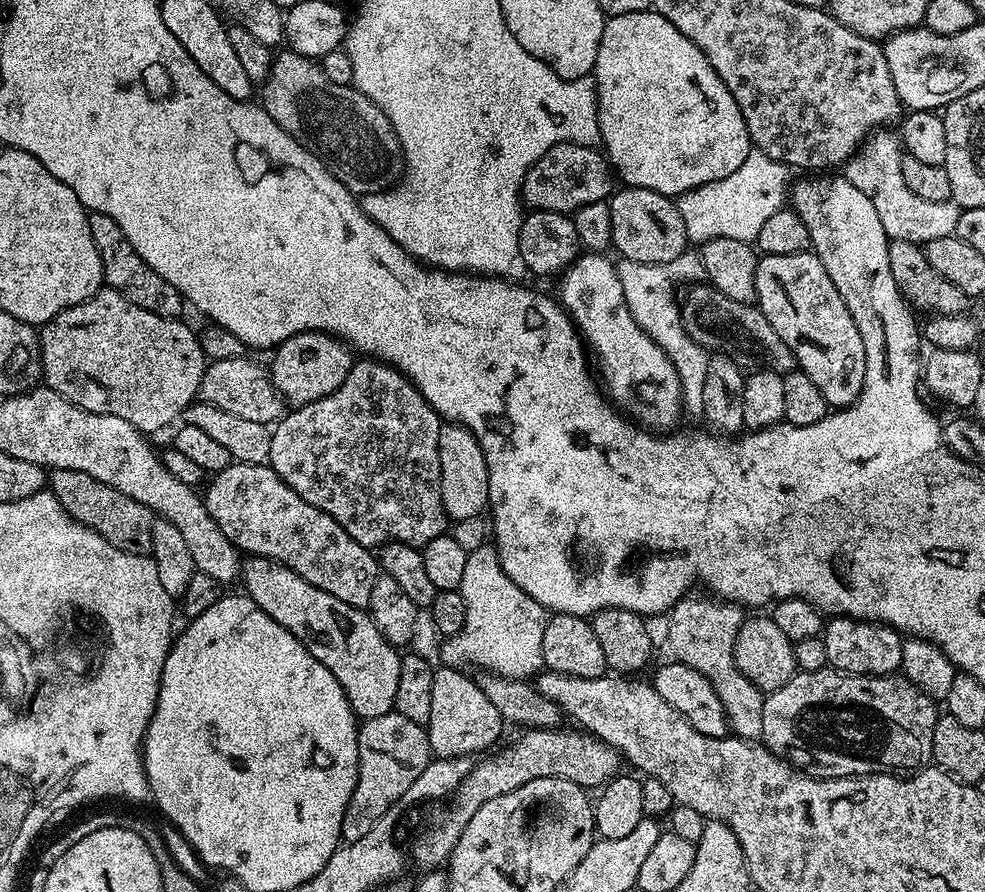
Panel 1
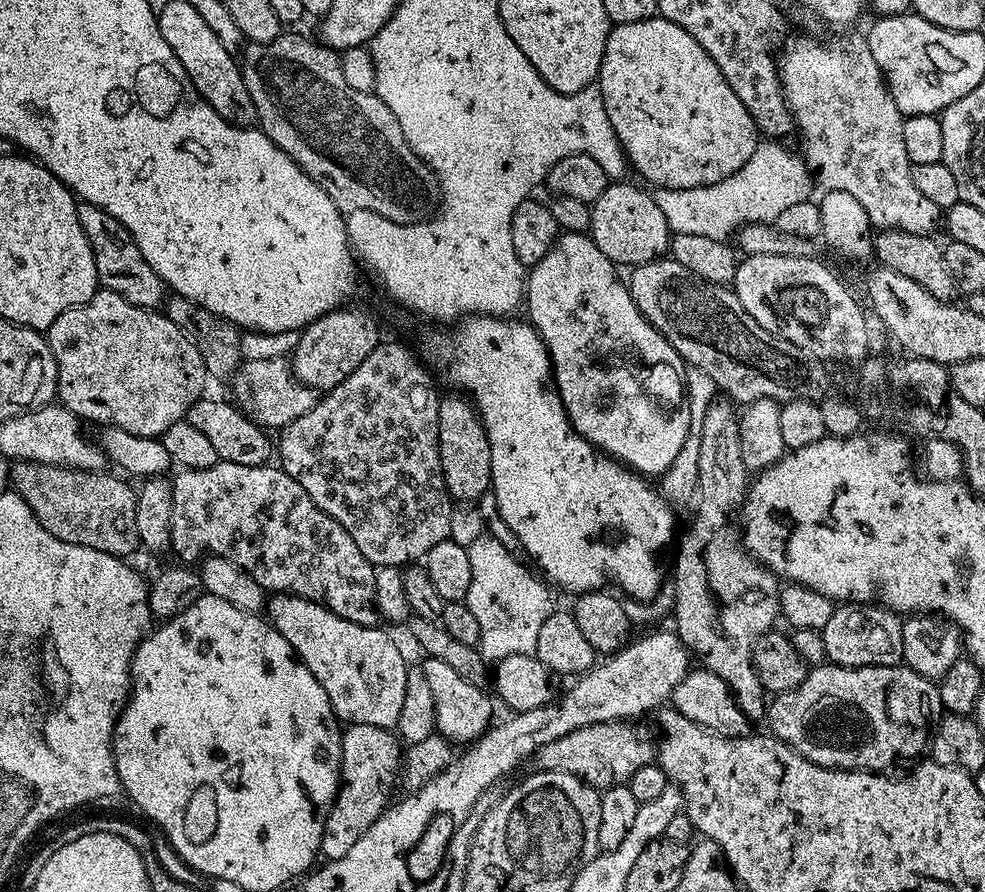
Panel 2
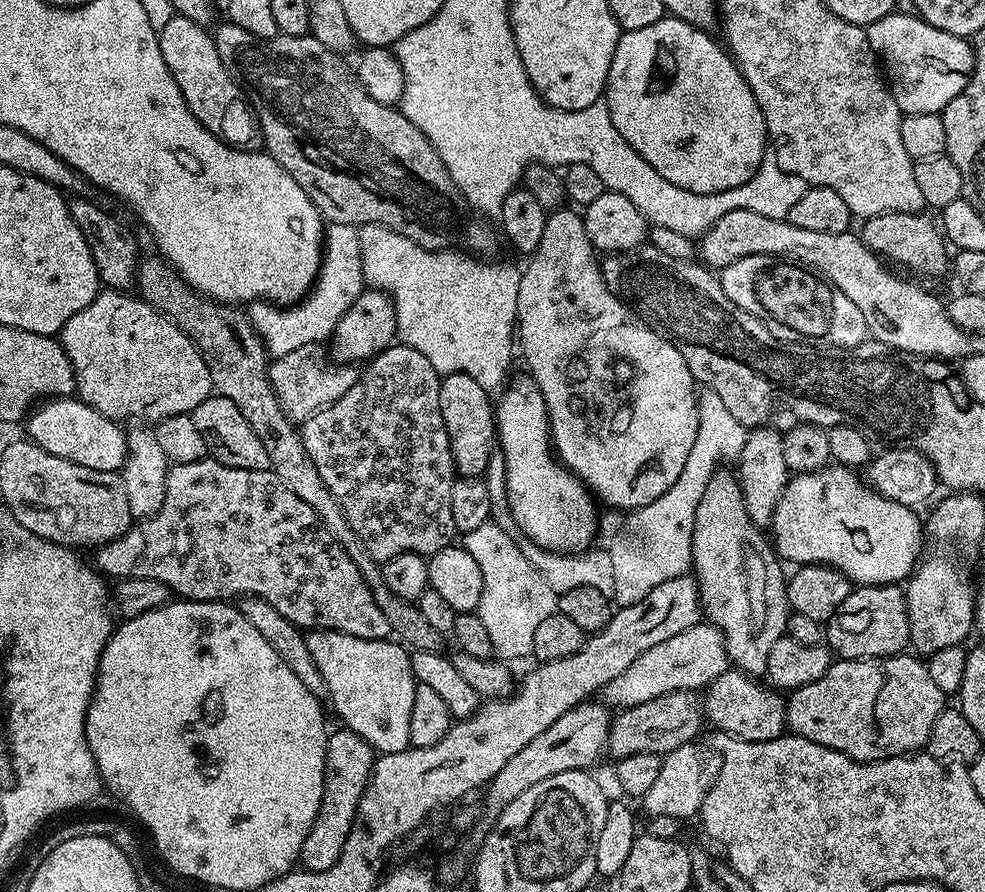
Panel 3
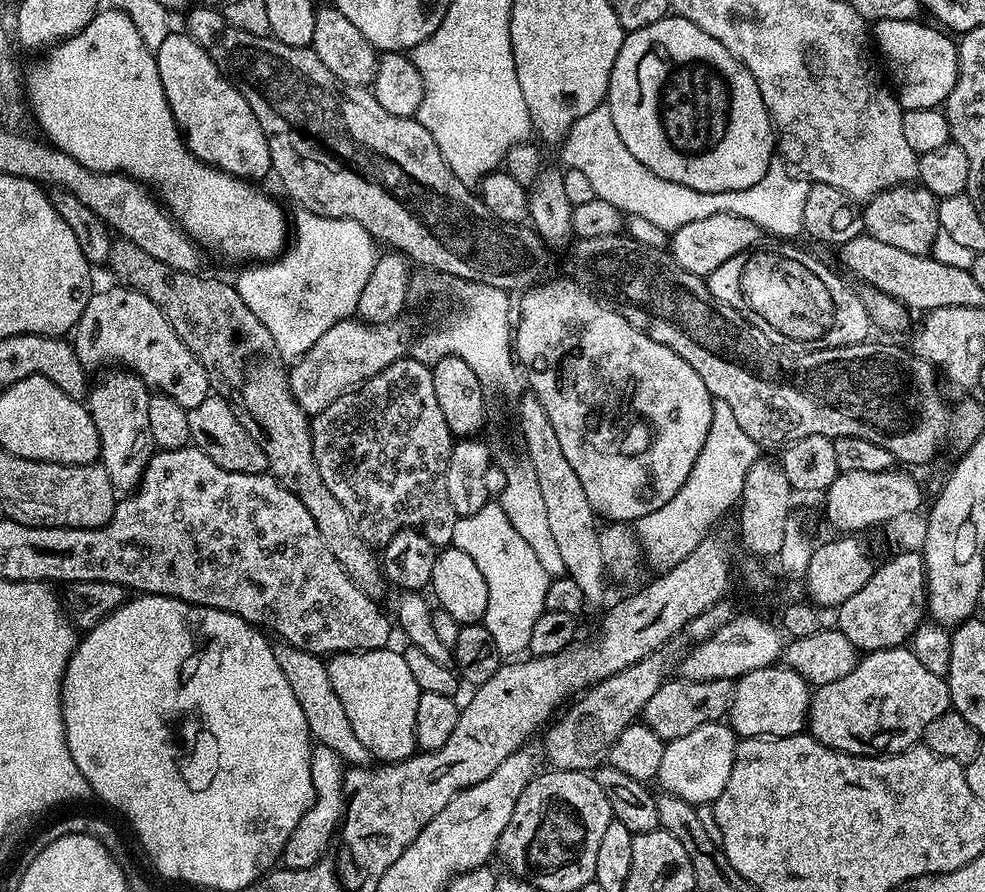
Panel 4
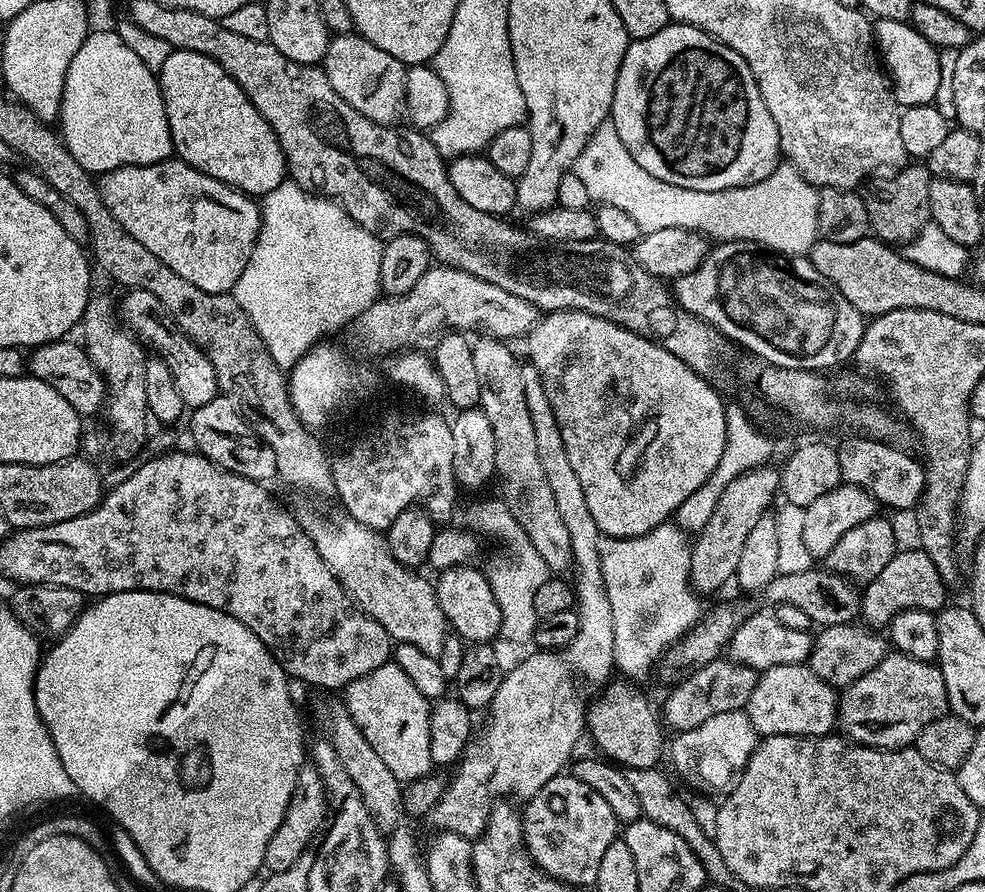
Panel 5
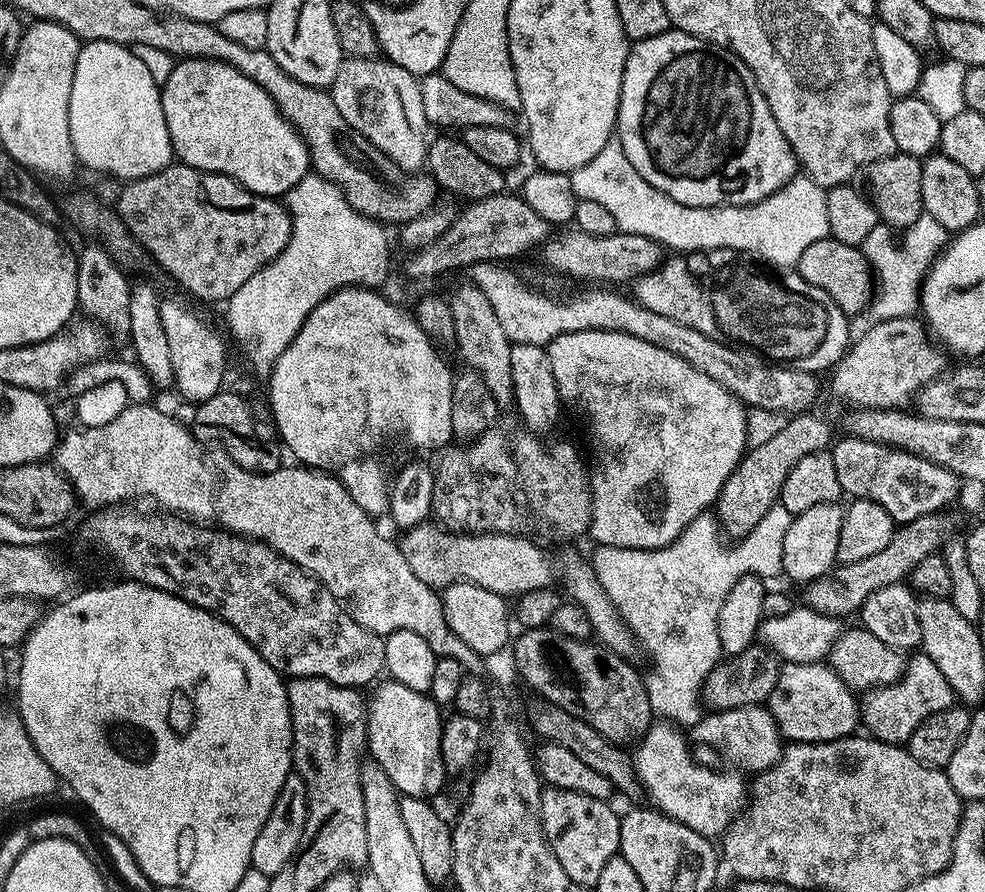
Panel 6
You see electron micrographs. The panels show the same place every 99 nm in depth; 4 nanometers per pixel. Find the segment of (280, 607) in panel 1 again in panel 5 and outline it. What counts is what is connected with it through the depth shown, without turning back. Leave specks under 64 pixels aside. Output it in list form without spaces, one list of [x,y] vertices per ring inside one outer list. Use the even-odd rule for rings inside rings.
[[[395,662],[378,666],[370,674],[350,682],[342,690],[344,705],[348,707],[350,718],[362,730],[362,738],[370,742],[382,763],[401,782],[423,780],[433,771],[430,758],[430,702]]]

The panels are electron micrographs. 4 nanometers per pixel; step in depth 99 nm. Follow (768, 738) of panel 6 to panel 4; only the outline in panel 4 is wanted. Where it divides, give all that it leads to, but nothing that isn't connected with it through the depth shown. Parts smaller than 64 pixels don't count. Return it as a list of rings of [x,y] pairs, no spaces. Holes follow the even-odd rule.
[[[724,722],[698,726],[698,730],[691,734],[667,741],[662,754],[662,766],[658,766],[656,775],[658,784],[661,784],[659,787],[697,806],[715,804],[722,790],[726,790],[726,782],[730,782],[737,743],[736,733]]]

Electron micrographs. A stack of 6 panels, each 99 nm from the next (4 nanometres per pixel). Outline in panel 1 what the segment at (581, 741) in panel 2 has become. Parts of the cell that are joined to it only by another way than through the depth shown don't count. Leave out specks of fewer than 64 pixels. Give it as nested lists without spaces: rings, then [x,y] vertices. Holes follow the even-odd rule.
[[[567,727],[558,728],[533,728],[523,733],[521,740],[516,740],[505,752],[497,754],[493,760],[484,760],[477,763],[467,778],[460,783],[454,795],[436,812],[436,817],[417,834],[412,840],[412,852],[410,848],[410,860],[420,867],[420,870],[440,870],[447,865],[458,838],[462,838],[462,830],[466,830],[466,822],[478,814],[478,810],[490,798],[498,798],[502,794],[510,794],[510,790],[518,790],[518,786],[526,786],[526,782],[534,782],[534,778],[566,778],[585,790],[599,790],[609,784],[621,771],[622,757],[617,749],[611,748],[607,742],[598,739],[587,730],[575,730],[567,732]]]

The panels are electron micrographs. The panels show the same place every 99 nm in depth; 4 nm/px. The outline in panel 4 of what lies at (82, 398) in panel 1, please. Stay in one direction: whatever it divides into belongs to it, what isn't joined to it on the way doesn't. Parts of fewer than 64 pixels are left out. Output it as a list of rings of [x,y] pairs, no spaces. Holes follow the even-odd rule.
[[[123,286],[111,287],[105,292],[93,291],[74,329],[74,347],[85,369],[119,366],[140,376],[149,389],[174,398],[174,402],[184,408],[198,406],[198,402],[210,395],[203,362],[188,349],[186,342],[182,342],[166,314],[162,314],[146,294],[138,294]]]

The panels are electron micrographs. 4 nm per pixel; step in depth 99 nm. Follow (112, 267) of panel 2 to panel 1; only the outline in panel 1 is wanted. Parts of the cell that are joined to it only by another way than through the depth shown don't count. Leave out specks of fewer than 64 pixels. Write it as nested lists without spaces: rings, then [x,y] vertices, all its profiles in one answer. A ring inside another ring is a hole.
[[[89,212],[88,221],[94,246],[98,246],[98,258],[102,258],[104,284],[107,287],[113,288],[118,294],[134,302],[134,306],[142,306],[142,310],[150,310],[150,314],[158,314],[162,318],[171,320],[185,315],[183,313],[184,308],[186,309],[184,295],[174,290],[174,286],[170,286],[170,282],[166,282],[166,278],[162,278],[158,270],[150,270],[150,266],[146,266],[146,258],[142,258],[142,254],[138,254],[138,250],[130,246],[126,234],[122,234],[122,226],[118,226],[114,218],[106,218],[106,214]]]

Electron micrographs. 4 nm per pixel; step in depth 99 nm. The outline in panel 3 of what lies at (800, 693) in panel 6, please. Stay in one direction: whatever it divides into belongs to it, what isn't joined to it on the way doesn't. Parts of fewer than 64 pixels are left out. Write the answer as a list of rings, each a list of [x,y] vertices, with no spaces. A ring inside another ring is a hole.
[[[739,670],[718,674],[718,678],[714,678],[702,692],[702,707],[707,723],[712,723],[717,733],[746,742],[766,742],[785,735],[785,697],[779,691],[769,690],[760,683],[759,679]]]

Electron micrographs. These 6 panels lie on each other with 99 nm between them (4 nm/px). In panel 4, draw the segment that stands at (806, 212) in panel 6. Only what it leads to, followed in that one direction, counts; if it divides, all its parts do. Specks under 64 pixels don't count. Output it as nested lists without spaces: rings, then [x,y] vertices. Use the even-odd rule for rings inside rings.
[[[607,103],[599,104],[590,114],[578,118],[568,135],[564,137],[562,145],[564,151],[564,164],[574,170],[582,170],[590,183],[595,186],[597,197],[610,202],[625,217],[640,215],[654,222],[654,226],[662,226],[666,233],[673,233],[677,228],[686,226],[686,222],[699,222],[701,218],[710,218],[710,214],[738,214],[738,218],[746,218],[760,227],[761,233],[772,235],[772,238],[784,238],[780,236],[800,236],[804,230],[802,214],[806,210],[806,194],[810,184],[807,179],[793,174],[787,167],[769,167],[766,174],[762,174],[762,182],[750,186],[746,190],[737,192],[703,192],[702,190],[690,190],[690,186],[678,186],[678,182],[666,182],[666,178],[658,178],[654,170],[646,170],[630,150],[626,150],[622,138],[618,138],[618,129],[614,127],[614,118],[610,114]]]

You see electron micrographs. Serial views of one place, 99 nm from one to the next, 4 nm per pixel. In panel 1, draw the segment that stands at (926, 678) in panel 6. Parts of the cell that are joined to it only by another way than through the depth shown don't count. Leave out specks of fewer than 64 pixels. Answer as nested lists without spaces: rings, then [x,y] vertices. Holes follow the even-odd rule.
[[[829,666],[813,672],[797,671],[778,690],[767,693],[762,706],[760,740],[776,756],[788,761],[805,776],[837,780],[847,776],[879,776],[920,770],[932,760],[937,701],[918,690],[902,674],[855,676]]]

